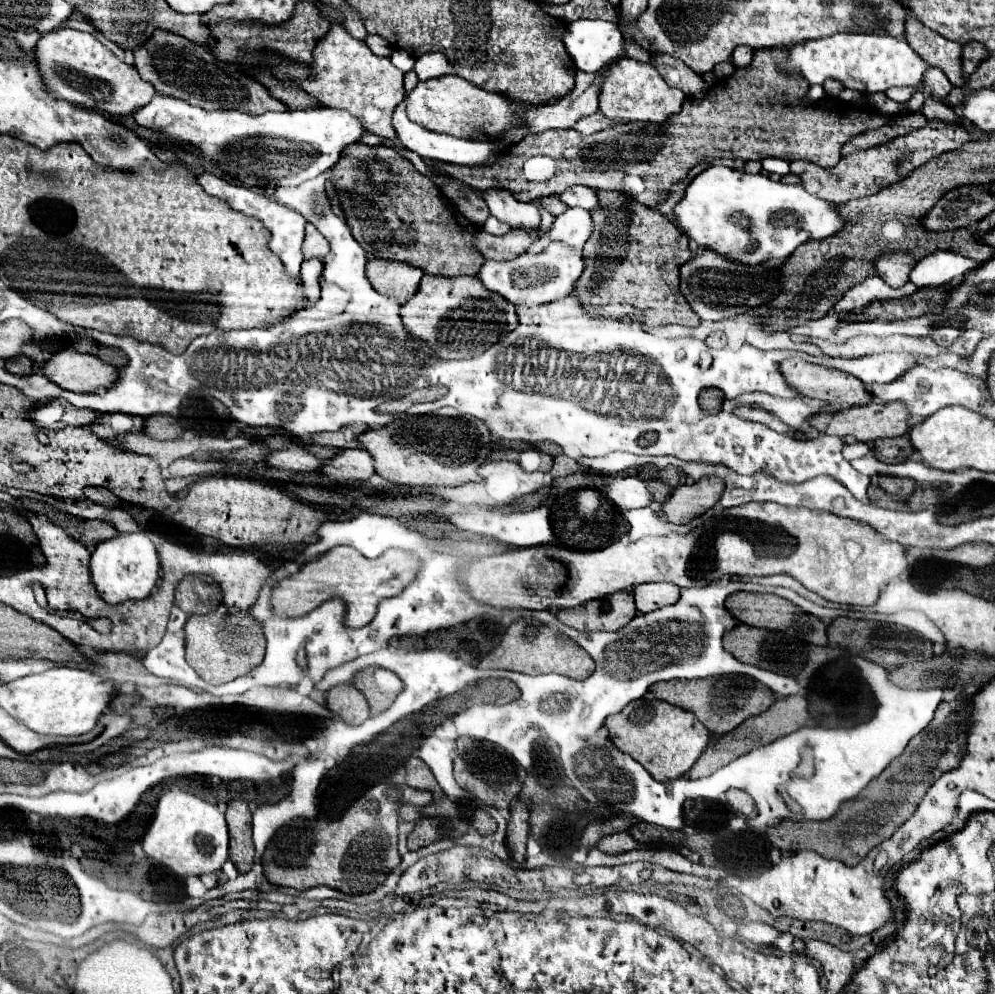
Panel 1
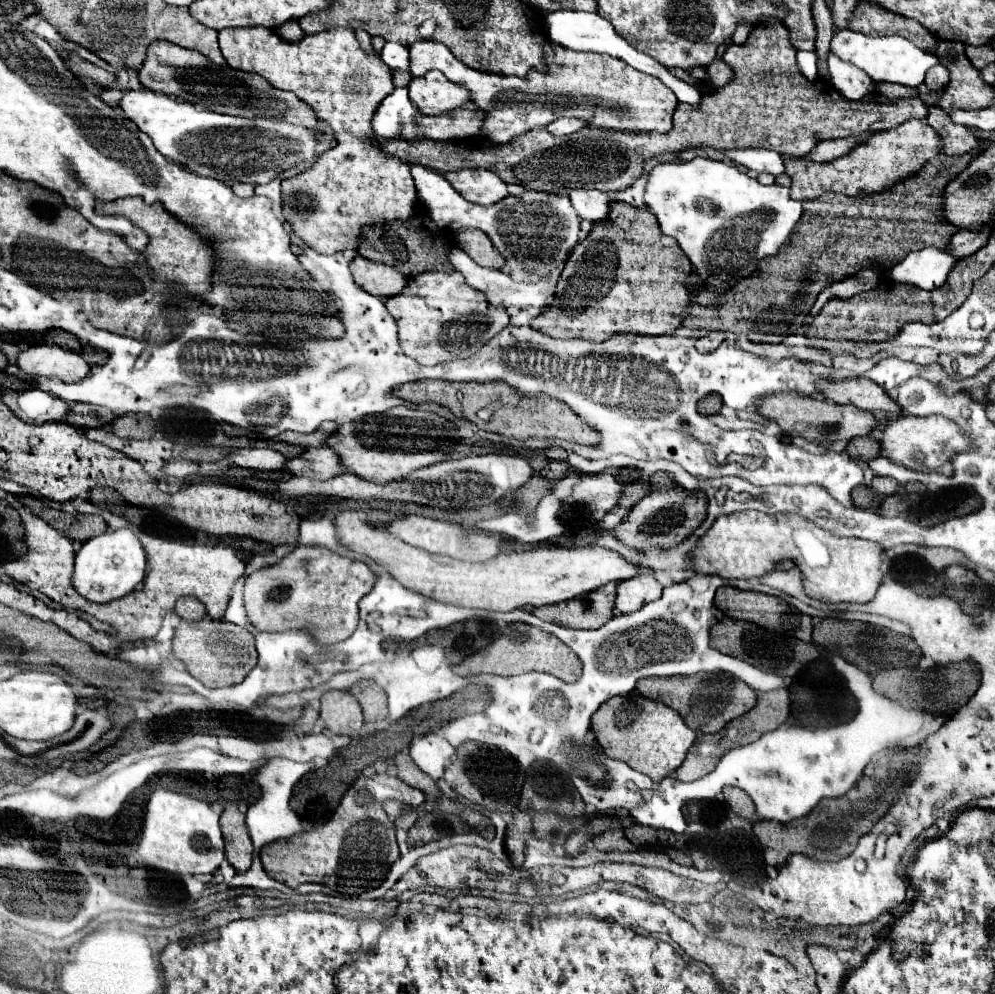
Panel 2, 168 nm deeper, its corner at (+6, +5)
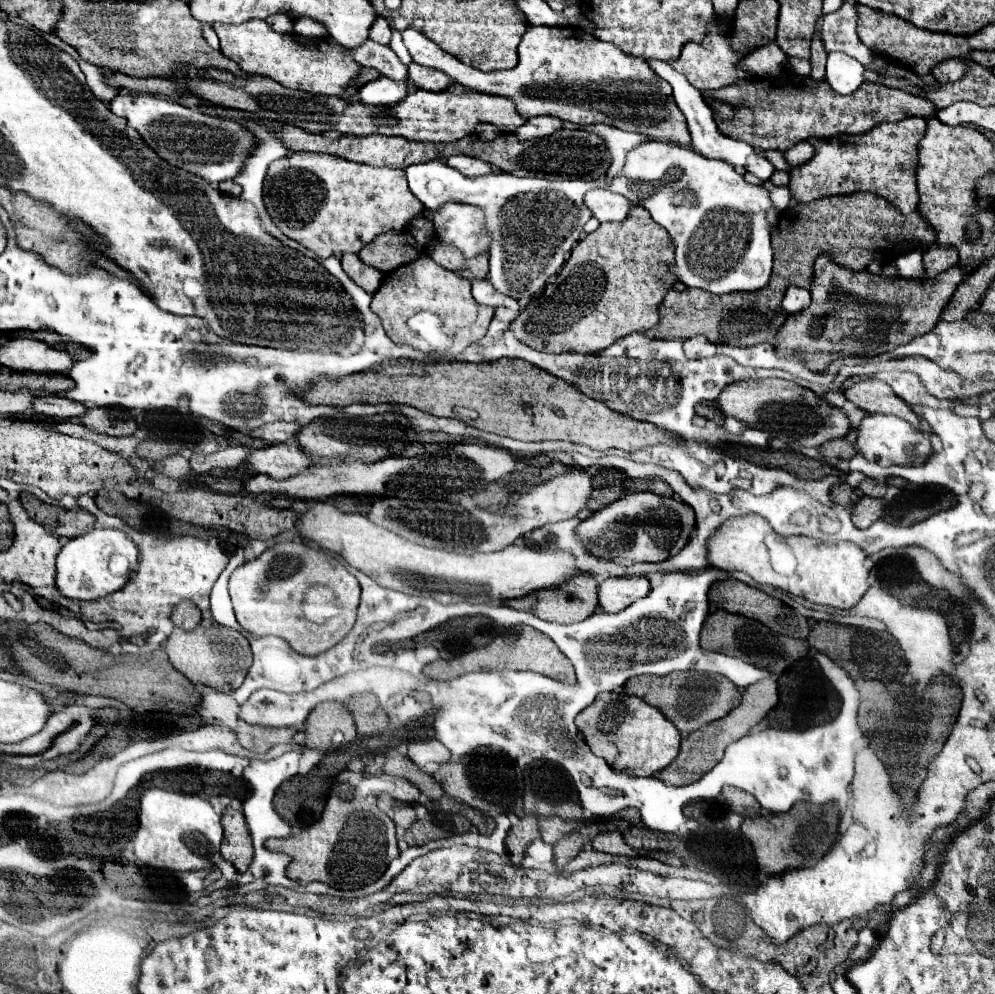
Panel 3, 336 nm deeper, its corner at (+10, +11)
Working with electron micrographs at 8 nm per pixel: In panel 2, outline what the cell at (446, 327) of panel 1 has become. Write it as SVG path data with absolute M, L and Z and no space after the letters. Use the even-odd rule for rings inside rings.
M428 272L416 274L412 280L408 278L400 294L386 298L386 310L396 320L402 352L424 366L436 366L440 362L476 354L510 320L504 308L490 306L484 294L468 286L458 272Z

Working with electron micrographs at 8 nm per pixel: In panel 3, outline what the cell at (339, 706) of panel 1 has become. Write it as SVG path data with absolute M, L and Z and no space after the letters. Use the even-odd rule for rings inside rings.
M320 702L306 720L304 744L308 748L326 748L332 744L330 740L336 730L342 730L346 742L352 742L356 736L354 716L342 702Z

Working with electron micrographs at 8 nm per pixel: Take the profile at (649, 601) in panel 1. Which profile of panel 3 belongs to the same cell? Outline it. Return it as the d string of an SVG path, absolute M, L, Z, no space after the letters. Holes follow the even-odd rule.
M644 576L606 578L598 588L598 602L604 612L620 612L632 602L650 592L650 582Z

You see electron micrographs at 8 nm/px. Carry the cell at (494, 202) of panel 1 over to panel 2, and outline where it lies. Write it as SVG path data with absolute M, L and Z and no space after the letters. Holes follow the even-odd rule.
M464 168L458 172L446 172L446 178L452 182L452 186L464 198L468 198L470 202L476 202L476 204L490 206L508 196L506 184L492 170Z

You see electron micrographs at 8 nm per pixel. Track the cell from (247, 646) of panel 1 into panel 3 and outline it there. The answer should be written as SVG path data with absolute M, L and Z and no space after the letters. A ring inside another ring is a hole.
M220 624L198 626L194 630L182 630L176 626L166 640L164 650L174 668L178 668L178 672L182 672L190 682L212 686L216 690L238 688L244 682L246 672L252 664L252 650L248 640L240 632Z

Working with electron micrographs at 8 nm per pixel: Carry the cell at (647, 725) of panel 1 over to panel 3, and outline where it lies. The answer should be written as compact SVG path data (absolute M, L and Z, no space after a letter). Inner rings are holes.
M598 694L596 700L576 716L576 724L596 756L604 758L616 770L626 770L636 776L658 774L678 756L680 750L678 728L658 708L630 694Z

